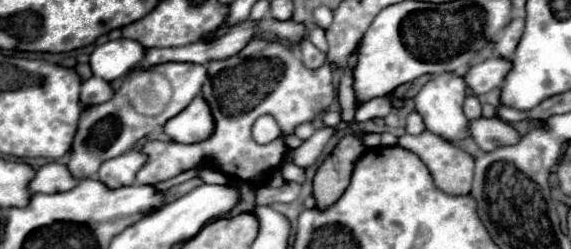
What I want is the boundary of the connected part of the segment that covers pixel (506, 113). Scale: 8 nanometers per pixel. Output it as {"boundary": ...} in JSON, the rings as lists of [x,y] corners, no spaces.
{"boundary":[[[498,107],[498,113],[496,113],[500,119],[504,119],[504,121],[510,121],[510,123],[514,123],[514,121],[524,121],[524,119],[528,119],[528,111],[516,111],[516,109],[510,109],[510,107]]]}

